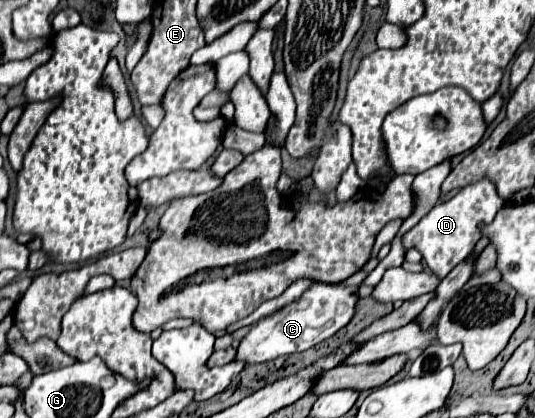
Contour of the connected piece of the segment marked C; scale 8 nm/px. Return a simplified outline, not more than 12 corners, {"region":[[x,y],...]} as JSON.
{"region":[[314,284],[260,320],[234,360],[308,350],[354,316],[358,288]]}

